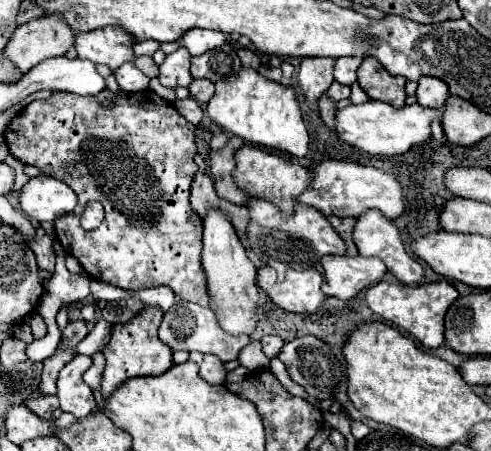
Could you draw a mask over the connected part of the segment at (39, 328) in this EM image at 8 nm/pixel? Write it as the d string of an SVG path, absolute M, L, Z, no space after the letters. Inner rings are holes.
M35 312L35 318L29 320L29 326L31 326L31 330L33 330L33 338L35 338L35 340L43 338L45 332L47 332L47 330L45 330L45 324L43 324L43 318L41 318L39 312Z

